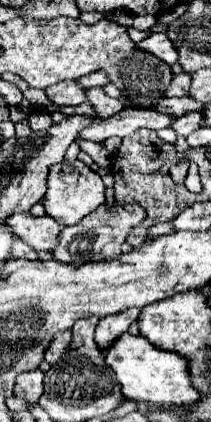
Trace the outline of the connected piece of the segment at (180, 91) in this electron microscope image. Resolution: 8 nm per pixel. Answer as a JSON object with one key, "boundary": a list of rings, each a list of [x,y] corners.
{"boundary":[[[177,73],[173,75],[173,83],[169,85],[169,91],[165,91],[165,97],[183,97],[187,89],[189,89],[189,75]]]}

